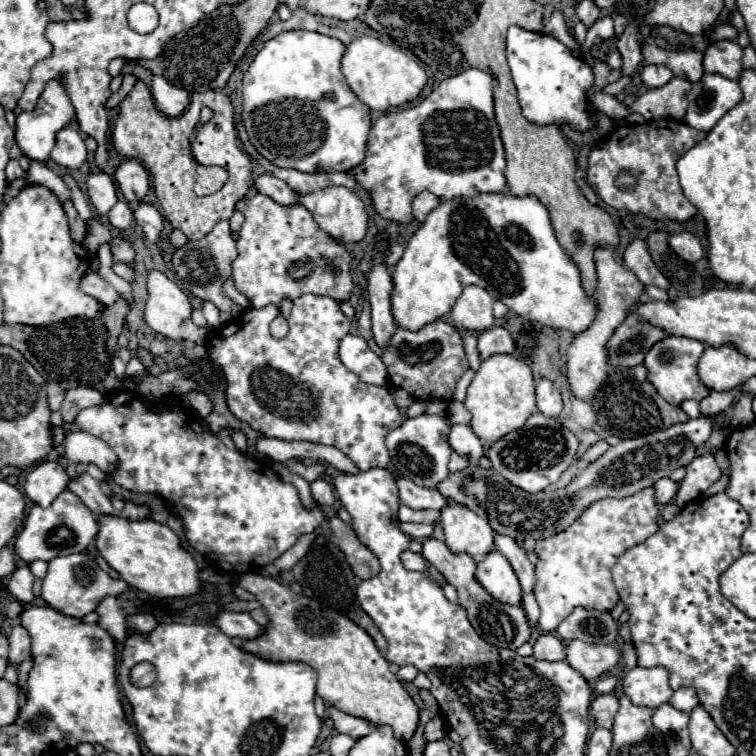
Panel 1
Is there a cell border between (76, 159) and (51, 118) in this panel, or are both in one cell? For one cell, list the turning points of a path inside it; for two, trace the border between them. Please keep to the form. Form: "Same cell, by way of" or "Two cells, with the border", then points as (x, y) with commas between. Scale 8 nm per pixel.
Two cells, with the border (49, 159), (51, 150), (55, 147), (57, 134), (61, 132), (63, 128), (67, 128), (67, 126), (75, 126)

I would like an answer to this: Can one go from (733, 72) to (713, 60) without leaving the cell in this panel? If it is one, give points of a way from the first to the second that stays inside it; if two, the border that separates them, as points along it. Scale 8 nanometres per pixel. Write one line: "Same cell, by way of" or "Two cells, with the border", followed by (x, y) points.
Same cell, by way of (723, 68)

